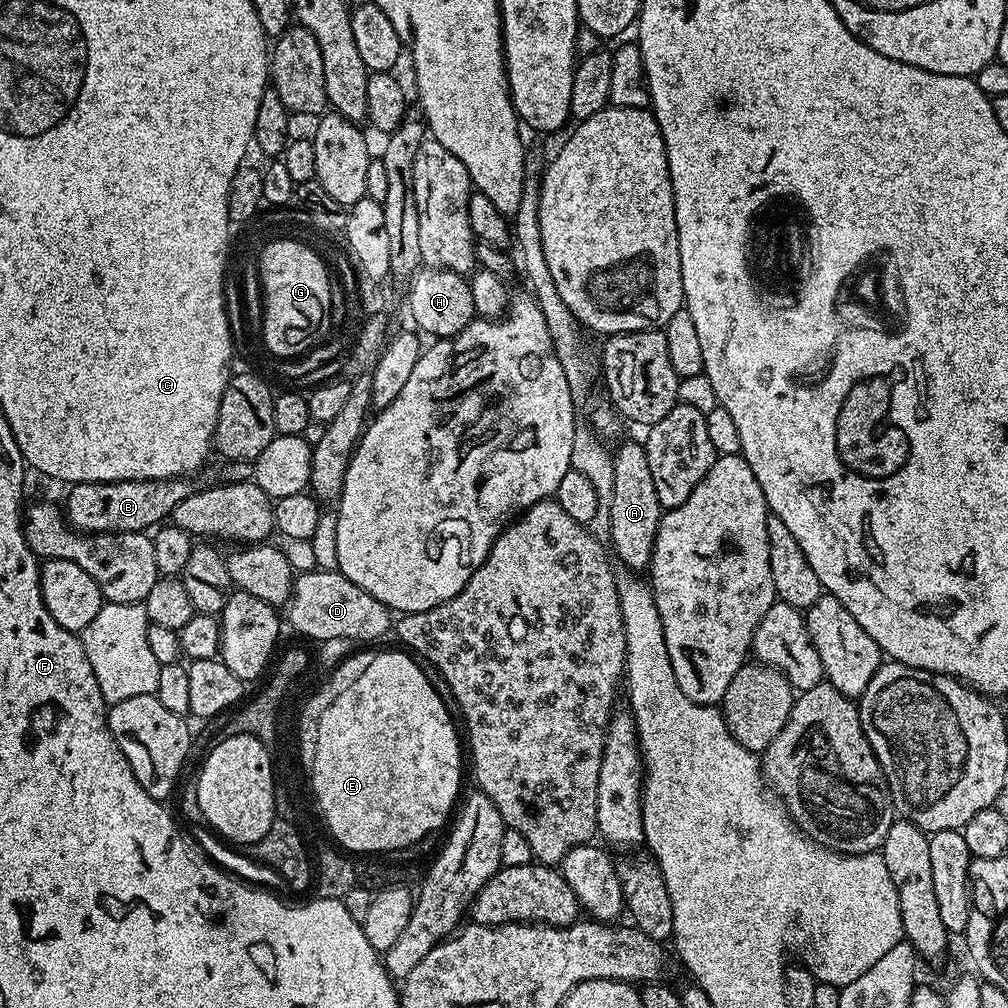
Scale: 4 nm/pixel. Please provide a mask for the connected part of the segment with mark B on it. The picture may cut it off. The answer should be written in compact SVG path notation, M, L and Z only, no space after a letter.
M188 478L175 480L119 480L113 484L77 484L69 487L68 501L63 501L62 511L69 524L77 532L148 532L163 525L171 517L174 506L182 498L190 498L194 491L193 481Z

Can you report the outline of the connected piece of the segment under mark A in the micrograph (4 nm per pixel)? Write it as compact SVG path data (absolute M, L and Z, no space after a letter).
M639 439L628 440L620 449L615 449L614 462L614 490L610 498L610 548L615 559L623 567L637 573L643 573L652 563L652 551L656 541L656 531L660 525L662 509L658 502L658 494L654 490L654 477L650 474L650 458L646 458L646 450Z

